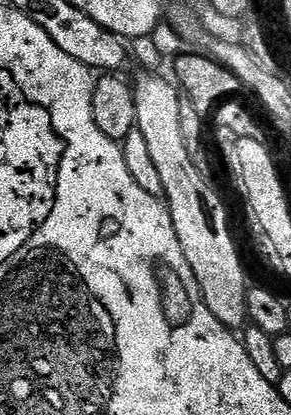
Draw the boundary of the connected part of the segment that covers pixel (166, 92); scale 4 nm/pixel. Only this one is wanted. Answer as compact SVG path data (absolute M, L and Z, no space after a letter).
M141 73L137 80L132 80L133 96L137 106L136 130L143 133L155 160L159 177L163 181L164 202L171 213L171 221L175 225L175 237L179 237L179 245L183 245L183 257L187 257L187 265L191 265L191 273L195 273L195 281L199 281L199 289L203 293L203 301L211 313L230 331L237 333L250 322L248 313L248 293L250 284L245 284L245 267L241 264L241 255L237 252L237 243L233 240L233 231L229 228L229 215L225 212L225 203L217 196L217 191L205 180L205 175L193 164L194 152L189 151L184 140L183 121L180 111L183 106L182 96L178 88L161 80L156 73Z

